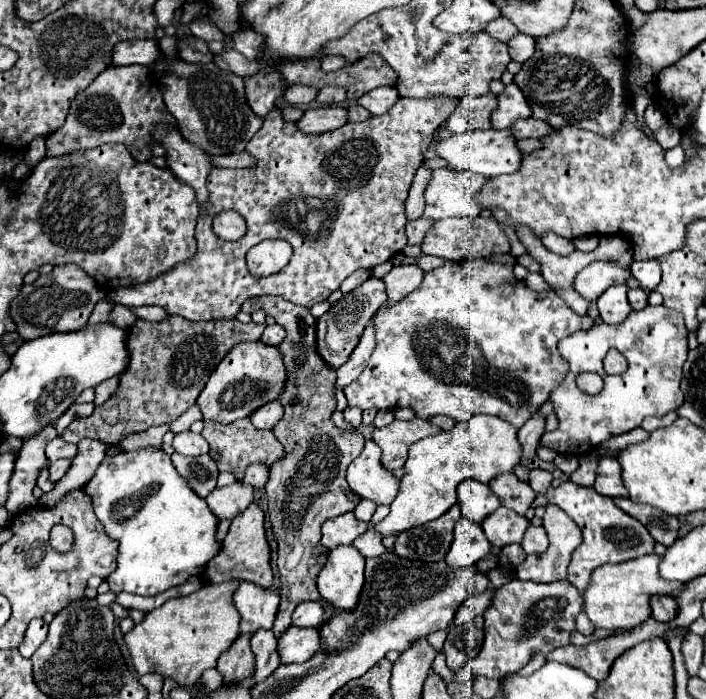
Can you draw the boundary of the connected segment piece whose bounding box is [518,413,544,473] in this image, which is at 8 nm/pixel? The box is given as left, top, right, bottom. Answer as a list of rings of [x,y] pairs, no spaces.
[[[536,413],[528,423],[524,423],[524,427],[518,431],[518,441],[520,441],[522,453],[524,453],[520,465],[524,465],[526,473],[530,473],[528,465],[530,465],[530,461],[532,461],[532,457],[536,455],[536,447],[538,447],[538,443],[540,443],[542,433],[544,433],[544,419],[542,419],[538,413]]]

